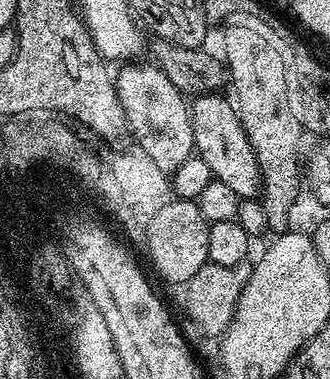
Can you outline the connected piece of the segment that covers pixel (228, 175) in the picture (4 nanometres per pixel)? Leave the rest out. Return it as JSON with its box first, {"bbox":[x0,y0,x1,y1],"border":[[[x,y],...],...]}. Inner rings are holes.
{"bbox":[189,94,261,201],"border":[[[223,94],[196,95],[189,107],[195,152],[205,162],[205,166],[209,166],[212,177],[231,187],[240,201],[256,199],[261,192],[260,170],[249,138],[246,137],[241,122],[237,120],[228,97]]]}

